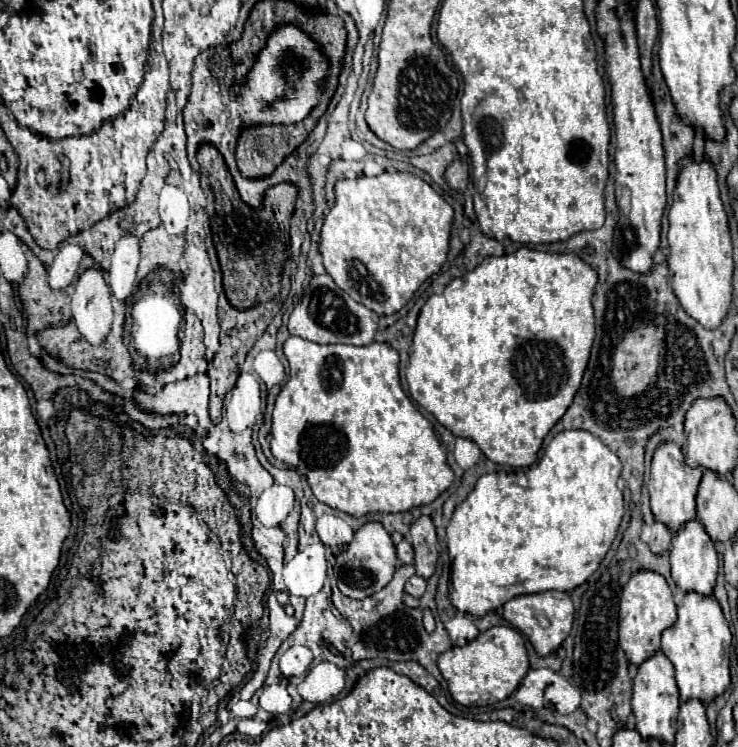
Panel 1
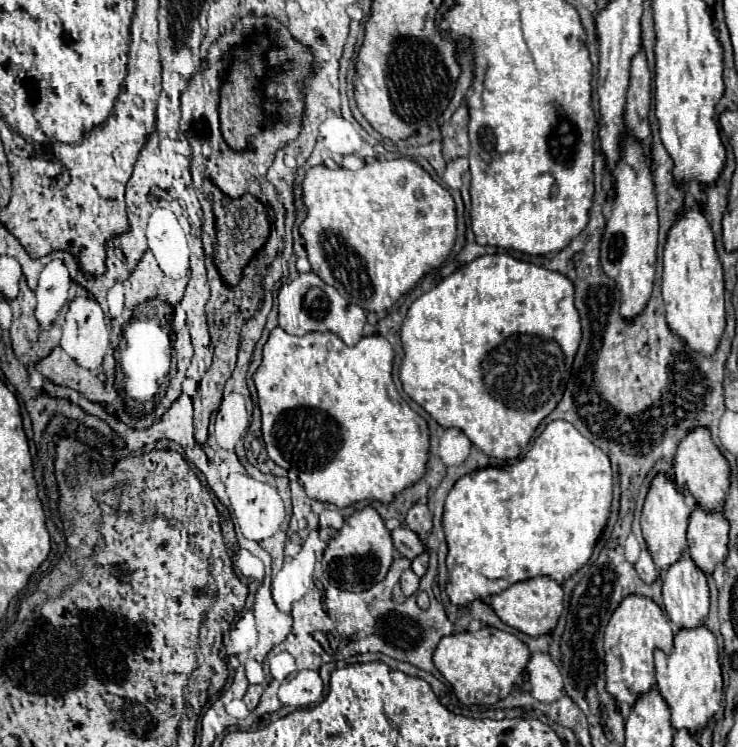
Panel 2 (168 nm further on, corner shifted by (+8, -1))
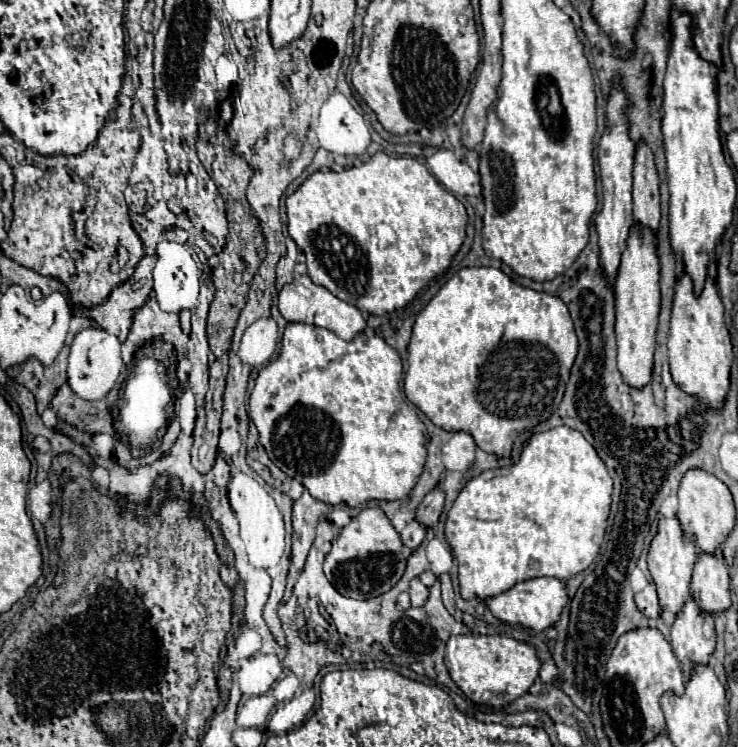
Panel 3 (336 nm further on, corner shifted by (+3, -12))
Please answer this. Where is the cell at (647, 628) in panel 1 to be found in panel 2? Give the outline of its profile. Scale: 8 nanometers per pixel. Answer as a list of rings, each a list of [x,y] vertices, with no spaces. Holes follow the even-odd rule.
[[[629,595],[615,609],[607,629],[605,629],[605,681],[607,691],[615,701],[617,711],[627,717],[627,711],[635,701],[655,687],[655,667],[653,651],[661,649],[671,653],[673,649],[673,629],[665,613],[651,599]],[[627,707],[627,709],[623,709]]]

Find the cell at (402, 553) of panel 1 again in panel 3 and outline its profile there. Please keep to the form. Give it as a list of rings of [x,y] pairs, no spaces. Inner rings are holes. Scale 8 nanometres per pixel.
[[[412,520],[402,532],[400,532],[400,538],[402,538],[402,544],[408,548],[408,550],[418,550],[418,546],[424,542],[426,538],[426,528],[422,528],[422,524],[418,524],[416,520]]]

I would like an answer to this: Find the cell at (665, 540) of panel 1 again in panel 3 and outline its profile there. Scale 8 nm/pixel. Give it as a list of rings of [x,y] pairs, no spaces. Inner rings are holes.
[[[650,582],[642,592],[636,594],[636,604],[638,604],[638,608],[640,608],[646,616],[650,616],[650,618],[656,618],[656,616],[662,612],[654,582]]]

